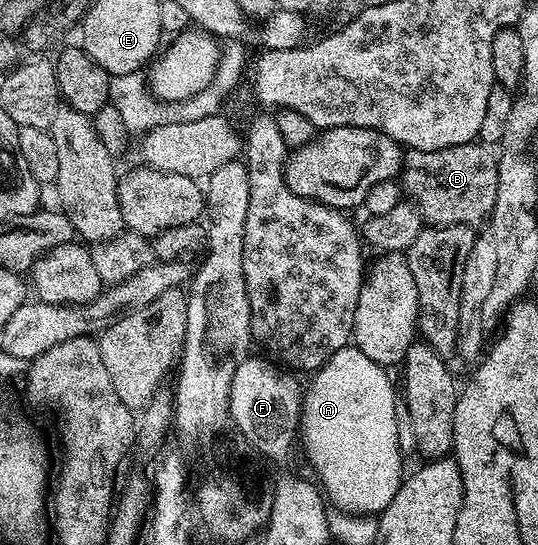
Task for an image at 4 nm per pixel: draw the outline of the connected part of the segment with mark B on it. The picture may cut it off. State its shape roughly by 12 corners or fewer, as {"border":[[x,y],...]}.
{"border":[[409,150],[402,187],[431,226],[489,218],[497,156]]}

